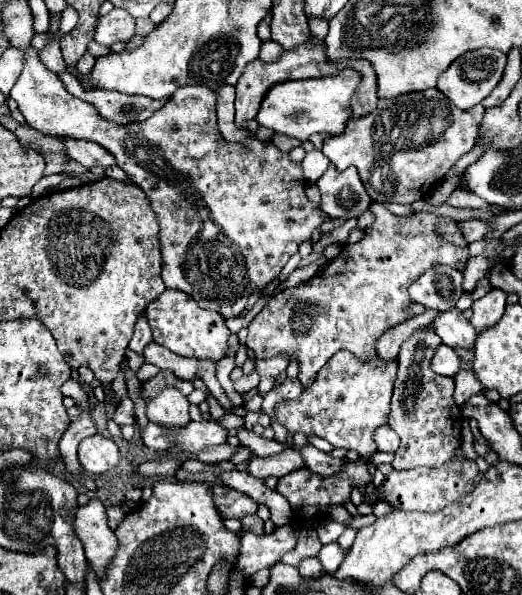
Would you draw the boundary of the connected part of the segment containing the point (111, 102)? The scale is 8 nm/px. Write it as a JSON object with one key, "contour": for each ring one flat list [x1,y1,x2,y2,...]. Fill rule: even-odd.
{"contour":[[81,90,79,94,81,100,93,102,97,112,115,124,131,124,131,122,143,122,151,118,163,104,165,100,151,100,145,96,127,96,119,94,115,90,99,90,99,92,87,92]]}

